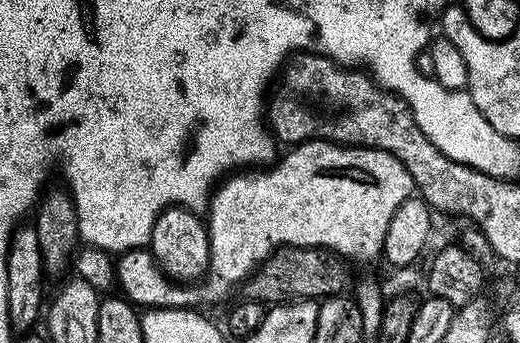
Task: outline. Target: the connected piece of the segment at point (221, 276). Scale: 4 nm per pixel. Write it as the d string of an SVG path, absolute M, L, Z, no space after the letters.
M307 140L297 146L291 147L286 157L283 155L273 166L265 170L242 170L229 178L223 179L215 187L208 205L208 227L210 230L210 271L201 282L175 282L165 275L153 256L146 248L132 248L129 252L121 253L116 260L117 287L121 295L129 300L135 306L146 308L174 308L170 310L198 310L201 304L218 304L221 300L226 300L230 296L230 287L241 285L247 276L253 276L256 269L263 264L270 253L276 248L283 246L293 246L295 248L331 248L338 255L346 257L351 262L357 260L374 260L382 256L382 247L384 246L384 234L388 234L388 222L392 222L392 214L405 202L415 191L412 178L408 170L392 154L384 150L375 148L360 148L357 146L343 146L340 144L331 144L328 140Z

